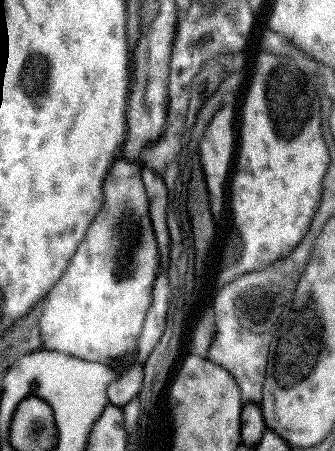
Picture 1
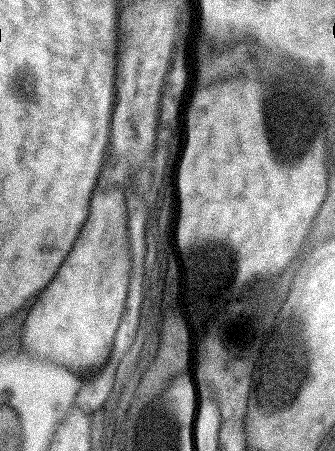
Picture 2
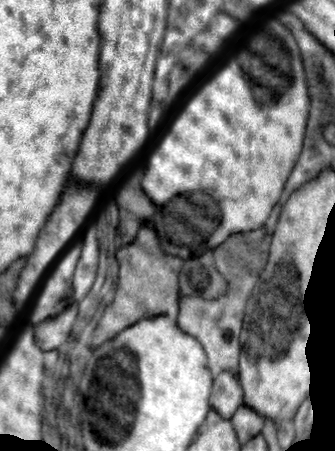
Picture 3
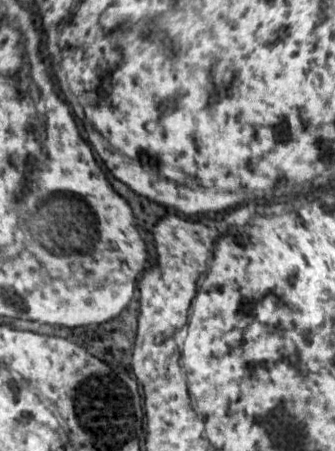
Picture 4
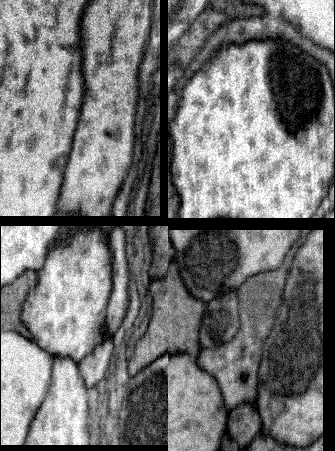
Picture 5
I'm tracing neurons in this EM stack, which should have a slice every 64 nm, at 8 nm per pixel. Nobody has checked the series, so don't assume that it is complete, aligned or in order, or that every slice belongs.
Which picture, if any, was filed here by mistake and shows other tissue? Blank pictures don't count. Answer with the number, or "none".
4

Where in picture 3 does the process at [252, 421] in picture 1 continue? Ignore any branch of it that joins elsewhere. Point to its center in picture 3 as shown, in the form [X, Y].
[228, 394]

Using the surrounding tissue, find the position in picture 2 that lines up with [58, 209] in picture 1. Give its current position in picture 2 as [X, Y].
[50, 221]

